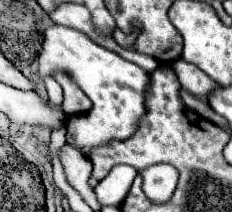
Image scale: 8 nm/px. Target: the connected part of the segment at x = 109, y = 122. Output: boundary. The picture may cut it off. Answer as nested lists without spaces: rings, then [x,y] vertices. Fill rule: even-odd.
[[[53,23],[43,35],[43,49],[39,55],[39,75],[53,77],[55,73],[69,75],[87,97],[91,97],[93,118],[70,118],[67,122],[67,143],[81,153],[89,153],[91,147],[107,143],[111,139],[127,139],[137,127],[139,117],[145,111],[143,89],[149,75],[135,63],[119,57],[117,53],[97,45],[83,31]]]

